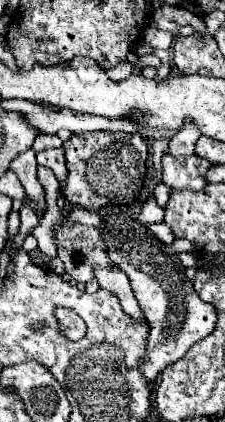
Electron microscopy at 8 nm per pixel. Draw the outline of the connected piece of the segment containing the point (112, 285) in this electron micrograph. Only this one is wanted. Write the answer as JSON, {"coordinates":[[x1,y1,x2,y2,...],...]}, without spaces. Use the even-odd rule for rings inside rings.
{"coordinates":[[96,266,94,268,94,278,98,280,100,288,110,290,110,292,114,292,120,298,122,308,126,308,126,312,130,316,138,316,140,320,144,320,144,316,142,316,142,312,138,308,138,302,134,300,130,282,126,280,126,274,118,266,114,266,114,268,100,268,100,266]]}

